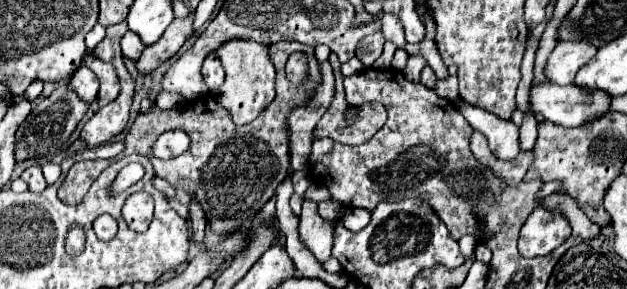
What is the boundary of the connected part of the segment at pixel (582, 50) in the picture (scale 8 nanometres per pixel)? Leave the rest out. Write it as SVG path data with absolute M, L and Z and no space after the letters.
M586 40L558 42L558 46L554 48L554 52L550 54L548 64L546 64L548 82L556 82L560 86L572 84L576 72L584 64L588 64L596 56L596 52L598 52L598 48Z

